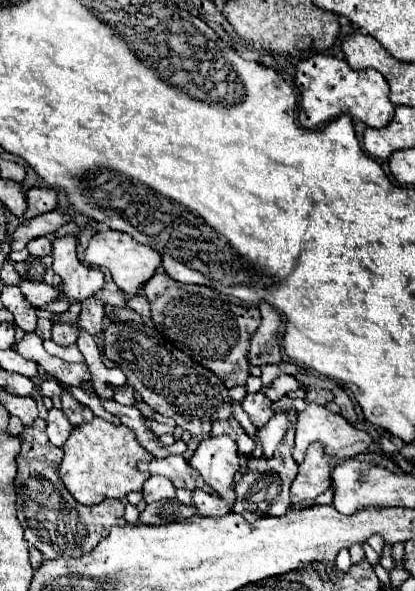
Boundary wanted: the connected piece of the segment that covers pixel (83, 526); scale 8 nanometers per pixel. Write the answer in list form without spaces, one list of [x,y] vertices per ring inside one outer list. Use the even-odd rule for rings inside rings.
[[[36,418],[36,422],[30,426],[28,432],[20,434],[22,440],[22,452],[16,456],[18,464],[18,478],[22,478],[22,486],[30,484],[30,496],[18,498],[20,510],[22,510],[22,524],[26,540],[36,546],[44,558],[60,558],[60,554],[86,554],[104,534],[108,534],[110,526],[114,524],[126,524],[122,502],[112,498],[106,502],[100,502],[96,506],[80,506],[72,494],[68,494],[66,486],[60,482],[58,466],[62,460],[62,448],[56,448],[50,444],[46,436],[46,422],[42,418]]]

